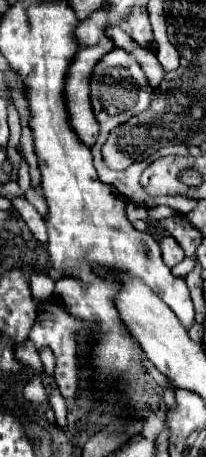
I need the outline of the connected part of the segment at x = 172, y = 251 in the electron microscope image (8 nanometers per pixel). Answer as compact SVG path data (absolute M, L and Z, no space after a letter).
M170 236L160 238L160 248L162 248L162 256L164 256L166 266L172 268L172 266L176 266L178 262L184 260L184 250L182 250L180 244L178 244L174 238L170 238Z

